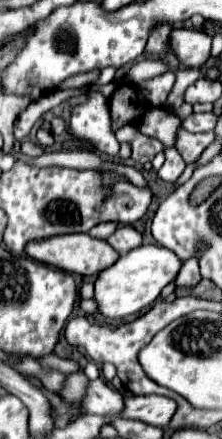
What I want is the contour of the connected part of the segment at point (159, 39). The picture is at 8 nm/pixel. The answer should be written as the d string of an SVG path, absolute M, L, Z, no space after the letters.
M159 23L157 27L153 27L145 51L149 55L153 55L153 57L165 57L167 53L173 53L171 47L169 47L169 35L171 35L171 31L173 31L171 23Z

